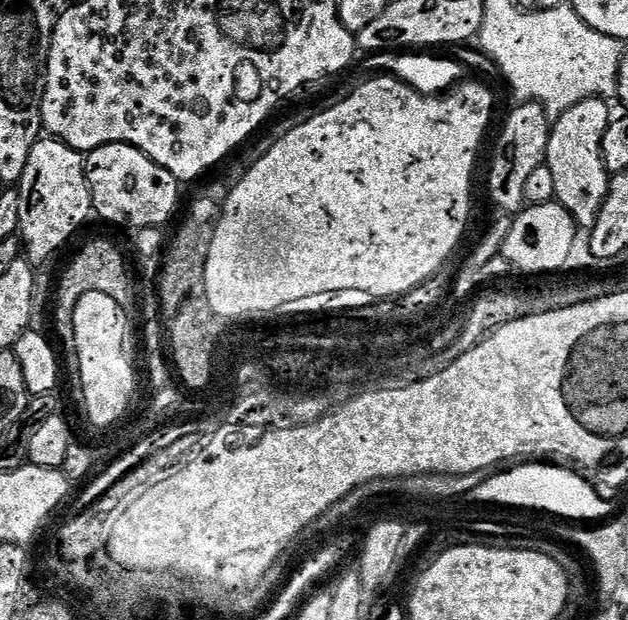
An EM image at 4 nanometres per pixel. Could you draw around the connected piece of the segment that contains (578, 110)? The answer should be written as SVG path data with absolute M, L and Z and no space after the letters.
M588 98L571 108L567 112L556 115L549 131L547 140L547 152L545 153L545 166L551 168L551 177L555 179L555 201L577 222L578 227L592 228L601 211L603 200L609 191L610 175L603 164L603 132L607 132L611 121L609 114L610 103L603 98Z

